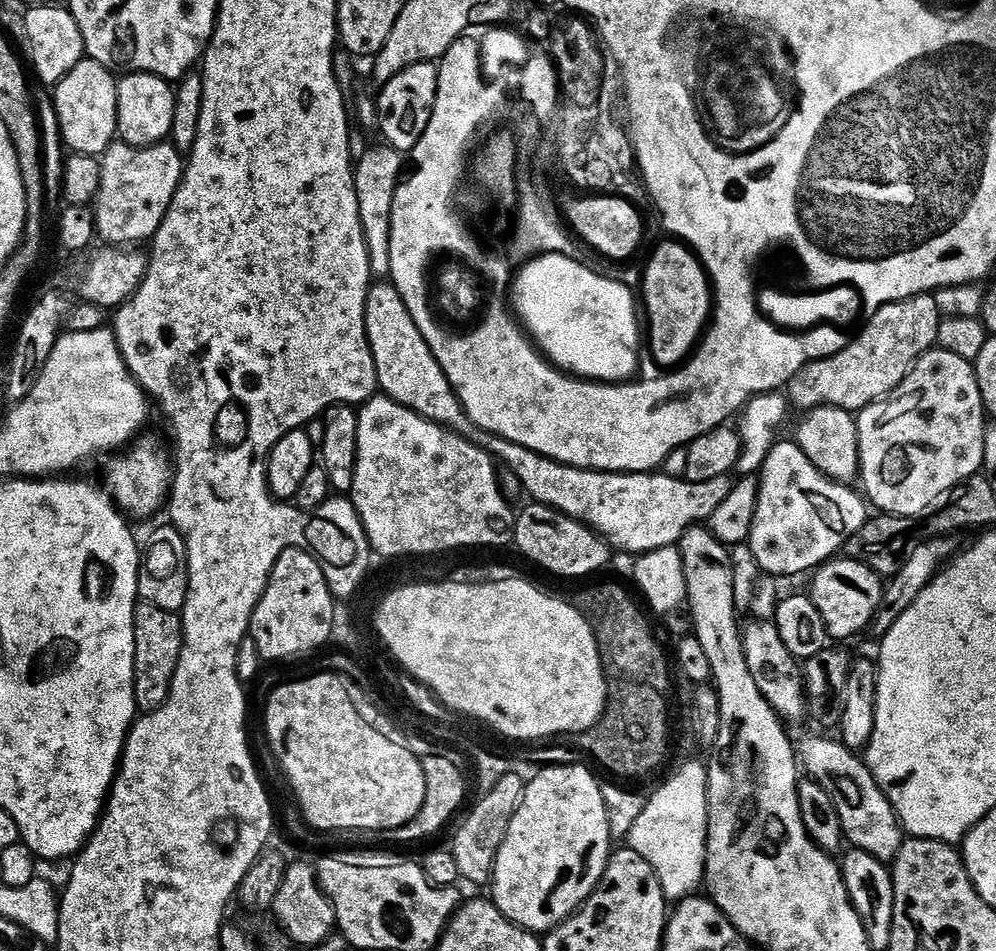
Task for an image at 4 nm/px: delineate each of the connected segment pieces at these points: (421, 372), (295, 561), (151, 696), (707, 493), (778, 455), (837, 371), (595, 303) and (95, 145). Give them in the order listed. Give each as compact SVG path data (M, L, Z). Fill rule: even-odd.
M376 282L368 289L368 313L364 319L366 322L366 334L368 335L368 347L374 354L376 363L376 382L379 391L389 396L394 402L414 410L419 416L425 416L427 420L433 420L443 428L451 428L457 434L468 434L473 431L474 425L464 413L464 407L460 404L448 376L442 370L442 366L436 361L436 356L430 350L426 338L420 333L412 311L406 306L402 294L391 282Z
M302 548L286 549L276 563L266 590L252 615L250 638L256 644L256 651L264 660L279 657L284 662L303 652L315 653L315 644L320 644L328 636L332 596L316 556ZM260 620L268 620L268 624L263 624Z
M147 602L135 612L135 698L141 713L159 712L172 691L172 679L184 649L184 622L177 613L167 612Z
M491 434L481 435L478 443L493 457L500 459L501 456L512 467L513 474L524 483L525 490L532 495L529 497L535 503L556 508L589 528L595 528L617 553L643 554L679 545L689 528L710 520L718 506L726 501L734 485L728 476L689 484L687 479L670 477L660 470L592 472L588 468L573 468L571 464L548 460L528 448Z
M777 442L773 444L771 451L768 452L768 456L764 459L764 467L758 477L760 482L760 495L757 498L756 517L753 520L752 532L749 534L746 543L753 550L755 567L757 569L761 568L764 572L769 572L772 576L800 576L803 572L808 571L808 573L811 573L813 570L819 568L821 564L826 564L829 560L833 559L833 557L839 553L836 551L838 551L839 548L841 551L841 549L847 545L848 540L858 535L870 519L870 508L866 503L865 497L861 495L859 491L856 493L854 490L855 487L840 484L838 481L831 480L830 477L821 474L819 470L812 467L810 458L806 458L804 451L802 451L802 449L800 449L800 447L794 442L788 442L788 444Z
M932 294L911 296L909 300L878 308L859 329L858 335L849 339L838 354L808 361L808 365L792 379L791 403L803 410L841 408L843 404L852 404L859 414L863 408L889 399L920 357L937 347L942 314L936 298Z
M540 256L537 260L532 260L520 272L520 277L516 280L516 285L512 288L512 300L516 303L516 312L520 315L522 323L528 327L530 335L536 339L536 344L561 368L564 372L573 372L576 376L585 376L588 380L628 380L636 372L636 367L640 364L640 326L642 330L642 320L636 317L636 306L638 310L638 300L632 297L632 292L624 284L619 284L616 280L611 280L608 276L599 276L596 272L591 272L584 264L579 264L576 260L571 260L568 256Z
M85 58L55 85L54 99L63 142L77 156L103 157L117 139L118 80L112 76L115 75L103 64Z

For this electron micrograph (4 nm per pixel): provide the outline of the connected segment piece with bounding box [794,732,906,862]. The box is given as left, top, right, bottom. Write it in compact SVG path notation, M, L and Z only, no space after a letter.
M812 732L795 733L794 747L801 769L821 784L832 796L842 822L844 839L853 849L865 851L883 862L895 861L906 839L906 833L900 827L894 806L890 798L878 786L867 763L855 751L841 743L839 739L827 740L824 736L815 736Z

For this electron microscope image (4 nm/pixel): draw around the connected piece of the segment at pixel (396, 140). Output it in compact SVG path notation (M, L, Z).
M430 62L404 68L385 81L380 96L377 95L378 130L382 132L382 140L401 154L412 152L428 126L437 96L438 67L437 63Z

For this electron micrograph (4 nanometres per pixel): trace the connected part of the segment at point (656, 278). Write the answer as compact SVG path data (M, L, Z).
M664 240L646 268L640 296L648 316L647 320L645 314L647 329L650 328L650 352L664 370L672 370L689 359L703 337L714 310L714 294L701 259L699 262L697 255L678 240Z

